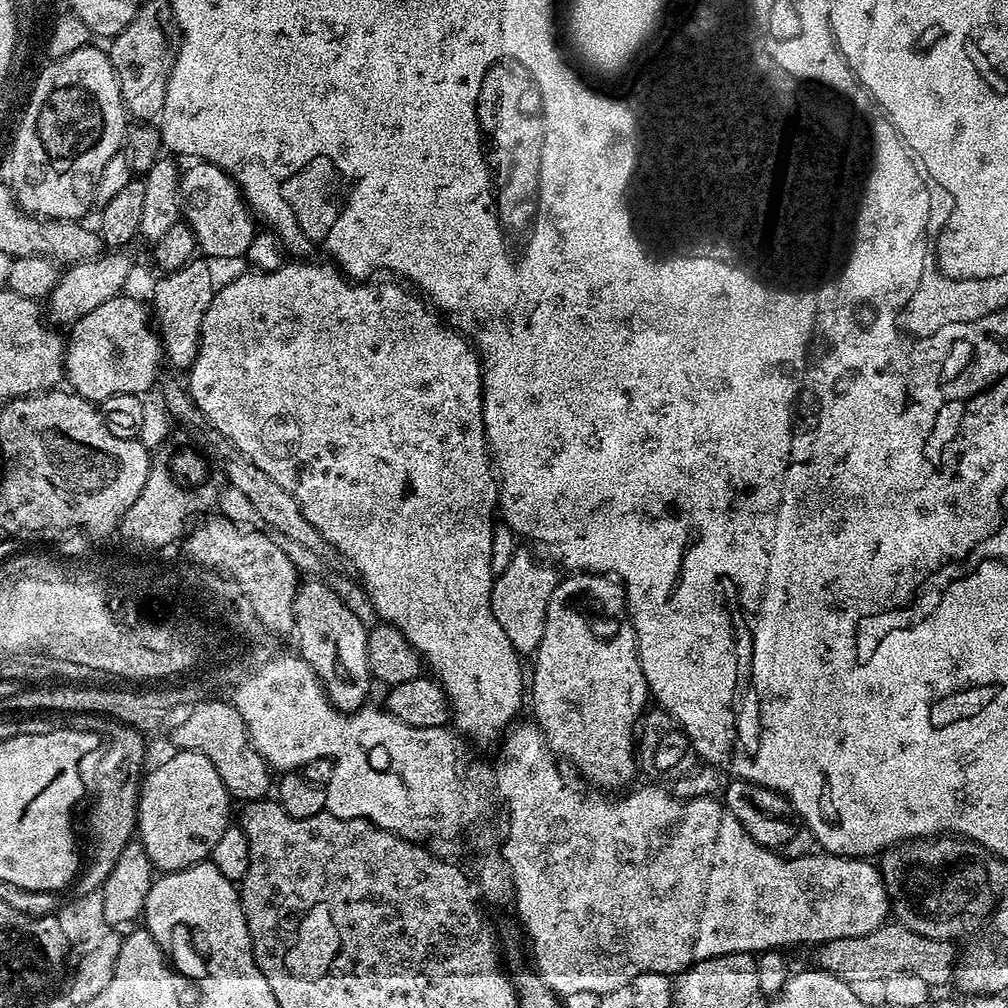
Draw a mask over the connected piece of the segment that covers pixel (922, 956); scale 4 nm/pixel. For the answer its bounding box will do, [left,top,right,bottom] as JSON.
[815,922,958,990]

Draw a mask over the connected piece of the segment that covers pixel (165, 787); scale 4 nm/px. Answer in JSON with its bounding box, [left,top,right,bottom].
[136,750,230,873]

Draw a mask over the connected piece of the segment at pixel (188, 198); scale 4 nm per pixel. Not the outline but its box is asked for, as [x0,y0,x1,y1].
[180,162,258,260]

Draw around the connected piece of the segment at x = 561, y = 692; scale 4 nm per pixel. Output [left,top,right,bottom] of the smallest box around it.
[530,572,650,794]

